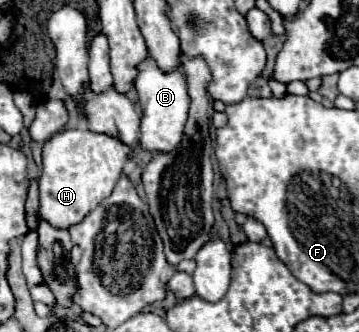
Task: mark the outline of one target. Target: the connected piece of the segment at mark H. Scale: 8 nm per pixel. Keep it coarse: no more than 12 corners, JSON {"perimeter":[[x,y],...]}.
{"perimeter":[[61,131],[43,147],[39,213],[71,227],[107,199],[131,147]]}

